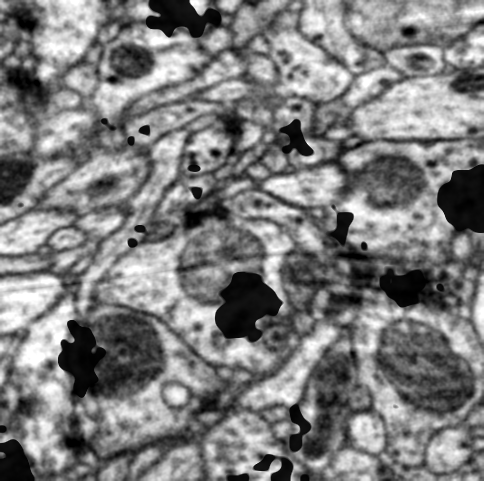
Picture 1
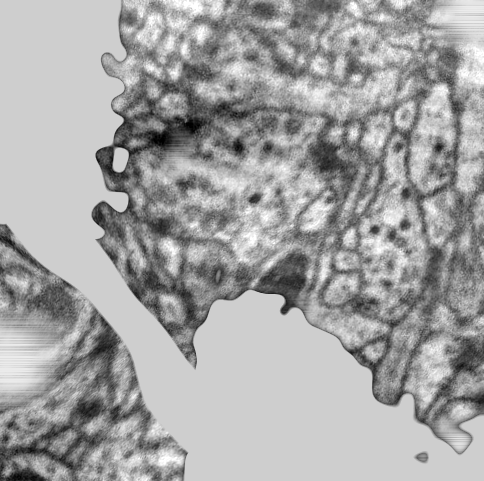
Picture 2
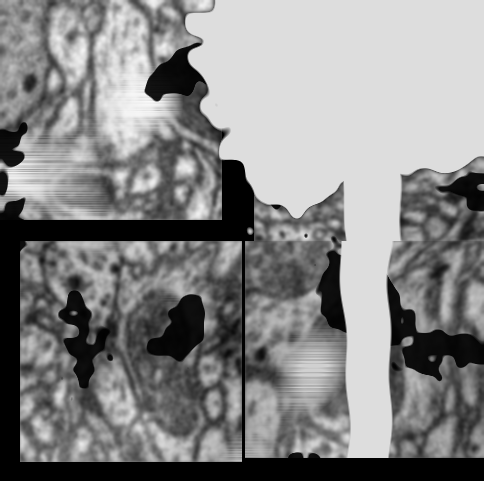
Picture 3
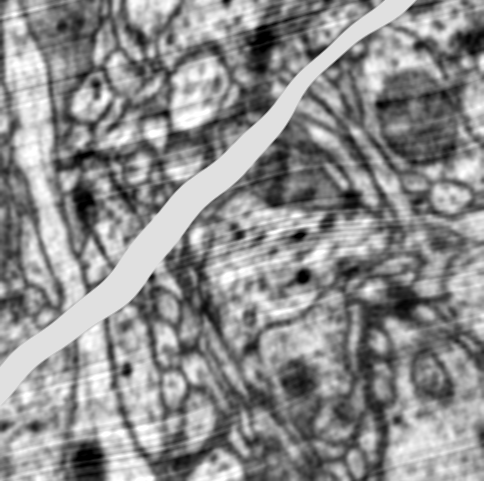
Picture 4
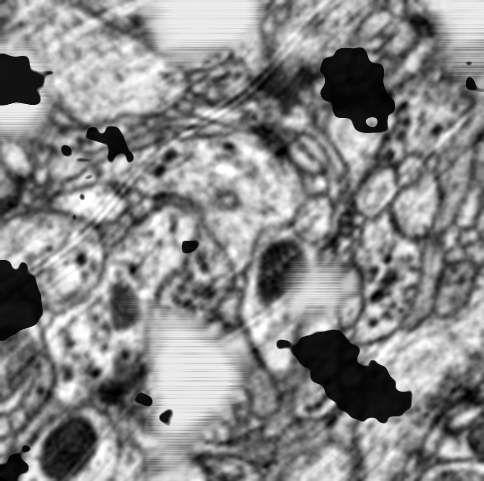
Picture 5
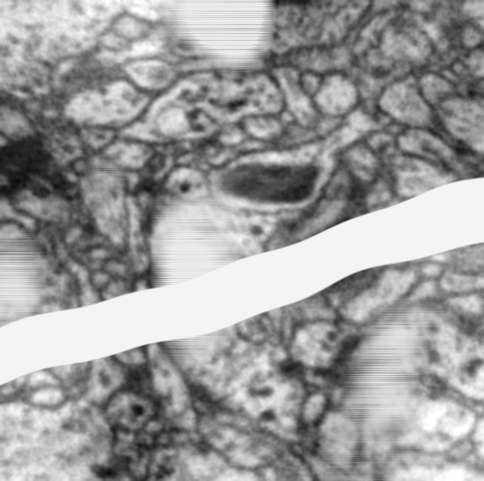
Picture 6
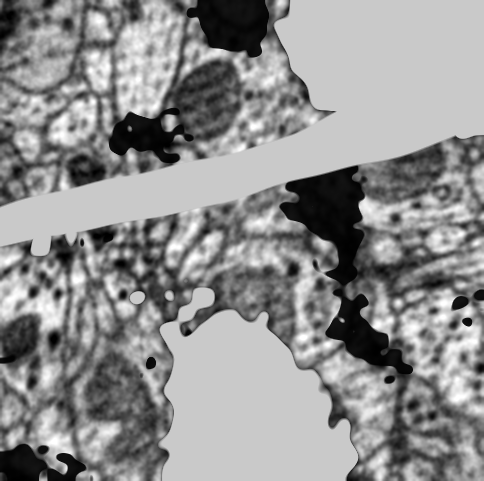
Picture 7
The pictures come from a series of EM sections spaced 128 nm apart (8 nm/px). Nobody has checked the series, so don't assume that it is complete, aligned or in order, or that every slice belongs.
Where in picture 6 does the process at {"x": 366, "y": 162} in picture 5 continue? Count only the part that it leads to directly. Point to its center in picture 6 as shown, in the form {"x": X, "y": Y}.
{"x": 106, "y": 196}

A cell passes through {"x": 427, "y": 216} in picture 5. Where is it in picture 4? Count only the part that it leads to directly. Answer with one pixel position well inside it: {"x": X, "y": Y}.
{"x": 129, "y": 329}

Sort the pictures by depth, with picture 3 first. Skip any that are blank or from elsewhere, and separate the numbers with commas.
3, 7, 1, 4, 2, 6, 5

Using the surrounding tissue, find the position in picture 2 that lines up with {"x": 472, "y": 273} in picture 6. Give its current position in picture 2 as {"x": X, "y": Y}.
{"x": 101, "y": 462}

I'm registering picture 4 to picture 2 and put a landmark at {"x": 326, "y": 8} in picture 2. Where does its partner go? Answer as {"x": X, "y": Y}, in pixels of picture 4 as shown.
{"x": 288, "y": 446}

